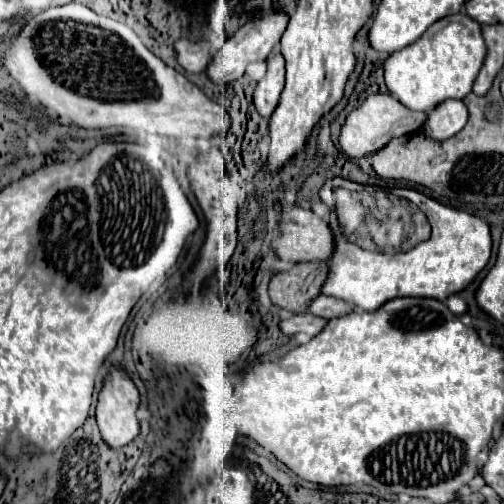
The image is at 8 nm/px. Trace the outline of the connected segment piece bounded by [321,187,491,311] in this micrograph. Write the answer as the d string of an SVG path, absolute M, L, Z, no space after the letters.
M395 187L390 192L397 197L409 199L408 201L415 203L425 213L427 221L431 223L431 237L423 243L417 243L407 252L393 255L369 253L365 249L359 249L357 245L347 243L339 229L333 227L335 249L327 261L329 277L325 279L321 293L343 299L355 309L375 311L385 301L395 297L445 299L447 295L467 287L487 265L491 255L491 235L489 225L483 219L469 215L461 209L445 207L415 189Z

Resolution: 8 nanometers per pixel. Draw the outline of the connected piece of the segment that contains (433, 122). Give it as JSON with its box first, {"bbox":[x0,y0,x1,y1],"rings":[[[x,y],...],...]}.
{"bbox":[421,101,467,141],"rings":[[[443,101],[441,105],[437,105],[437,109],[427,111],[427,119],[421,125],[421,135],[435,139],[435,141],[443,141],[453,137],[455,133],[459,133],[465,127],[467,121],[467,109],[463,105],[463,101]]]}

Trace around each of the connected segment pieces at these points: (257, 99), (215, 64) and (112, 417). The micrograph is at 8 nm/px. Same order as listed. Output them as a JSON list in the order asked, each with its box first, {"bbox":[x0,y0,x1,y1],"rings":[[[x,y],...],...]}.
[{"bbox":[253,53,285,117],"rings":[[[273,53],[267,59],[267,73],[257,83],[253,93],[253,103],[263,117],[271,117],[279,103],[279,95],[285,85],[285,59],[281,53]]]},{"bbox":[207,11,289,83],"rings":[[[277,11],[277,13],[269,13],[257,21],[249,21],[245,25],[241,25],[223,45],[223,49],[213,57],[207,75],[213,77],[213,81],[217,83],[229,83],[239,79],[245,73],[245,67],[253,61],[265,61],[269,57],[269,53],[273,51],[273,47],[279,43],[285,27],[289,21],[289,13],[285,11]]]},{"bbox":[97,369,141,449],"rings":[[[113,369],[103,383],[103,389],[99,393],[97,399],[97,425],[101,431],[103,441],[111,447],[111,449],[119,449],[129,445],[133,439],[137,439],[141,427],[139,421],[135,417],[135,411],[139,407],[139,391],[133,385],[133,381],[127,377],[127,373],[123,369]]]}]

